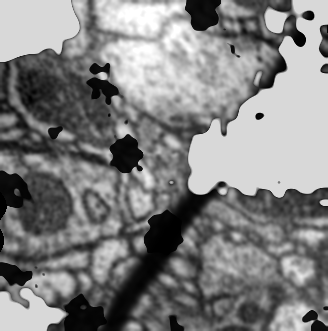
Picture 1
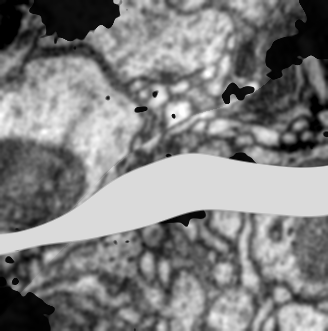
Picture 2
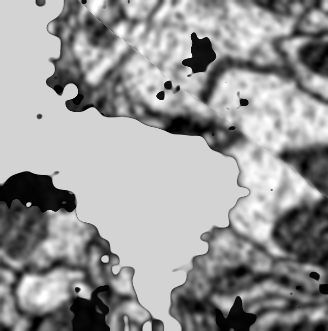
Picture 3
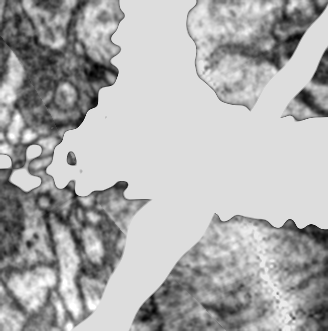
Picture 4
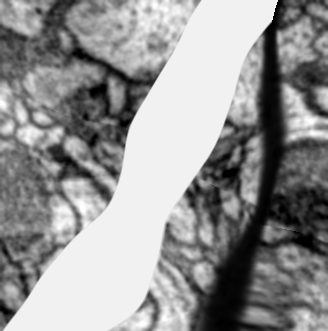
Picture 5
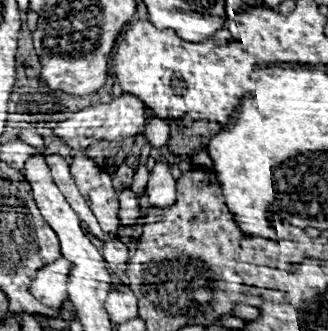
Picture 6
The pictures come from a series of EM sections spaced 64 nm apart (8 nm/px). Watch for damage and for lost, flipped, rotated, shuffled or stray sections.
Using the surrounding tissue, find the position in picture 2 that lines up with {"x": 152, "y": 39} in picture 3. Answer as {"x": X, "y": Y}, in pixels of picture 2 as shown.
{"x": 168, "y": 31}

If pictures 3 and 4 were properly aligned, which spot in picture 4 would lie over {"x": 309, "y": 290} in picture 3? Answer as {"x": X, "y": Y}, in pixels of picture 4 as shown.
{"x": 291, "y": 272}

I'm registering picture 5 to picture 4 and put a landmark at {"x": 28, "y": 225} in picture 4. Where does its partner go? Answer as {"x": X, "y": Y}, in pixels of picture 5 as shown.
{"x": 55, "y": 212}

